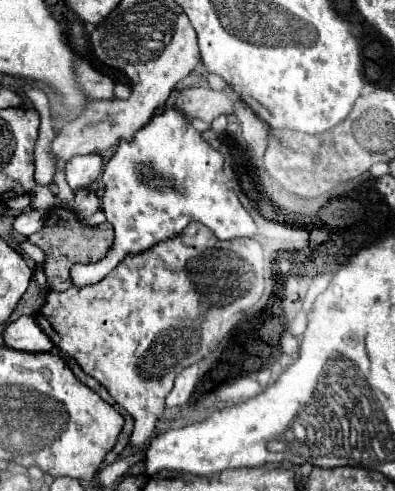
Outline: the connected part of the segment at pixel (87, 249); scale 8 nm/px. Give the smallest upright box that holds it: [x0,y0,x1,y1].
[28,206,114,290]

